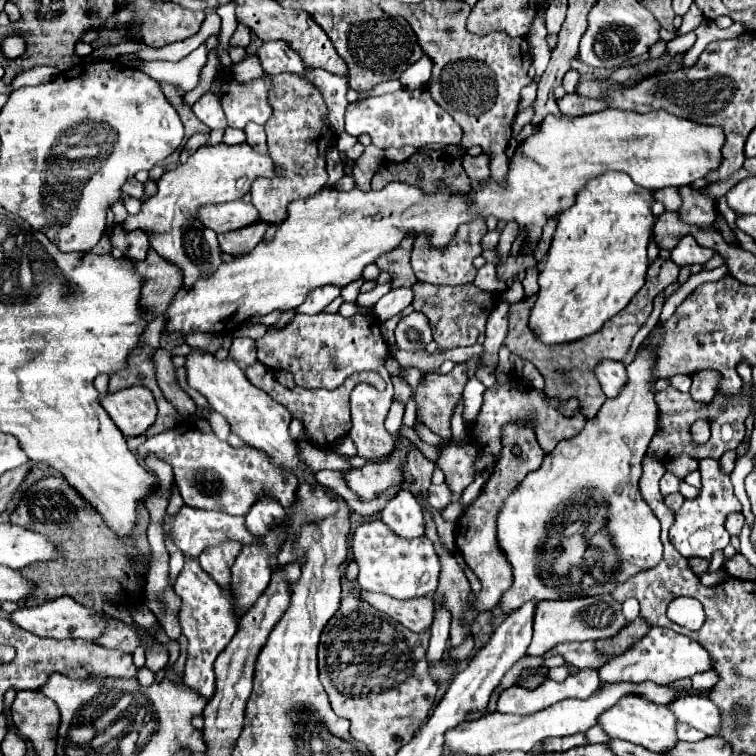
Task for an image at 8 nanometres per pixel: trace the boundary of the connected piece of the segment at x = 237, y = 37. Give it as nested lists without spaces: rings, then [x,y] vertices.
[[[238,24],[238,28],[236,28],[230,44],[238,44],[238,46],[244,46],[246,48],[250,44],[250,34],[252,34],[252,30],[248,30],[248,26]]]

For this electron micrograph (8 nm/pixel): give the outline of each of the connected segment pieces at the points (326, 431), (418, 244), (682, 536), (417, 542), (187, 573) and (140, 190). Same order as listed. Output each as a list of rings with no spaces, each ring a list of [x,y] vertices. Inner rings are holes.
[[[256,362],[252,366],[248,366],[244,370],[246,378],[256,386],[256,388],[262,388],[266,390],[272,398],[276,398],[276,402],[280,402],[290,414],[292,418],[300,420],[304,424],[304,432],[308,436],[308,440],[316,446],[320,446],[322,442],[324,444],[332,444],[336,440],[336,430],[350,430],[350,392],[352,388],[366,380],[367,372],[355,373],[354,376],[350,376],[340,388],[336,390],[304,390],[302,386],[294,386],[294,388],[284,388],[280,386],[274,378],[272,378],[272,372],[268,370],[268,366]]]
[[[478,218],[478,220],[472,220],[472,222],[464,224],[464,226],[460,226],[456,238],[446,248],[442,248],[442,250],[430,248],[428,242],[426,242],[426,236],[418,236],[414,240],[414,250],[412,250],[412,256],[410,256],[410,264],[412,264],[412,270],[414,270],[416,278],[420,282],[450,284],[450,286],[458,286],[458,284],[472,282],[474,276],[476,276],[476,268],[474,268],[472,260],[482,254],[480,238],[484,234],[486,234],[486,222]]]
[[[712,458],[700,460],[700,468],[706,468],[706,486],[702,488],[702,494],[696,500],[686,500],[682,504],[670,528],[670,542],[686,558],[692,558],[692,556],[712,558],[714,550],[724,550],[730,542],[730,534],[724,528],[724,520],[730,512],[742,512],[742,504],[732,492],[730,476],[720,472],[718,460],[712,460]]]
[[[382,520],[362,522],[352,534],[352,556],[358,564],[358,586],[368,592],[382,592],[398,600],[430,596],[438,584],[438,556],[432,542],[426,536],[420,538],[400,538]]]
[[[188,558],[184,562],[182,572],[178,574],[174,582],[174,592],[182,600],[180,610],[180,626],[182,634],[188,638],[188,660],[182,682],[196,692],[200,692],[206,698],[212,698],[214,694],[214,670],[212,664],[216,656],[226,648],[226,644],[232,640],[238,628],[238,618],[232,610],[230,598],[224,594],[224,590],[210,578],[198,564],[196,558]]]
[[[128,178],[128,182],[124,184],[122,192],[124,192],[124,196],[134,196],[134,198],[138,198],[138,200],[142,200],[142,202],[146,200],[144,184],[140,184],[136,178]]]

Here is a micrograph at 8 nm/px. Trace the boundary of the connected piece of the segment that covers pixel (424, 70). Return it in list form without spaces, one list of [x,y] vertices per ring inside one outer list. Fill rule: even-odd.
[[[422,56],[400,76],[400,82],[402,86],[408,88],[424,88],[424,84],[430,80],[430,74],[432,74],[432,58]]]

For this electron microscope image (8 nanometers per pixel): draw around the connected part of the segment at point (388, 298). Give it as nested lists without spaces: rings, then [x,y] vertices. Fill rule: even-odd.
[[[396,288],[396,290],[390,290],[390,294],[386,294],[384,298],[380,298],[380,302],[374,306],[374,316],[380,320],[380,322],[386,322],[390,320],[392,316],[400,314],[410,302],[412,302],[414,294],[410,288]]]

